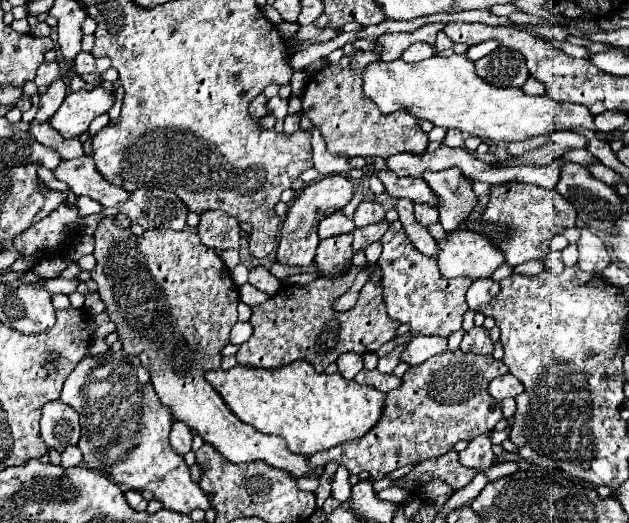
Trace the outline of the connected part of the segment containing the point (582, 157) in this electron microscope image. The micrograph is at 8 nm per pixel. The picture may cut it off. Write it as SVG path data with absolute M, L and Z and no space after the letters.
M573 149L573 151L567 151L567 153L563 155L563 159L573 161L573 163L581 163L581 165L595 165L595 163L599 163L599 159L597 159L597 157L591 157L585 149Z

